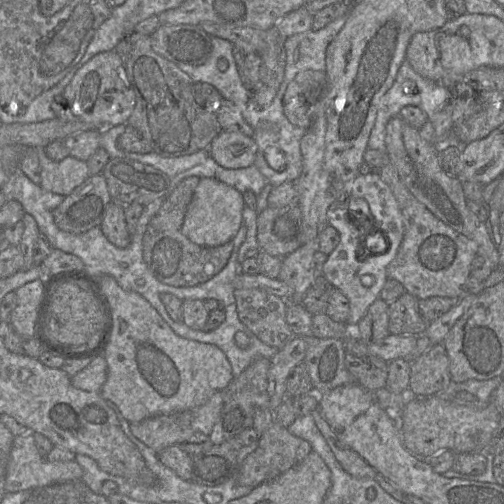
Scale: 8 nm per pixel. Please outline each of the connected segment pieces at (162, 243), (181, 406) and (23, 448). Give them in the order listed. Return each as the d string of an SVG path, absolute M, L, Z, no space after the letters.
M197 176L183 179L146 226L142 239L143 259L153 275L164 284L183 287L206 282L225 267L232 254L233 244L229 242L205 247L192 242L182 233L185 213L200 179Z
M112 276L95 278L110 303L113 316L112 332L104 354L107 379L100 394L106 401L114 403L129 423L198 408L216 392L229 386L234 378L232 367L219 347L177 335L143 296L123 289Z
M32 433L16 436L6 471L5 491L15 493L24 490L34 490L51 484L81 480L82 467L75 461L49 461L42 457L36 447Z

